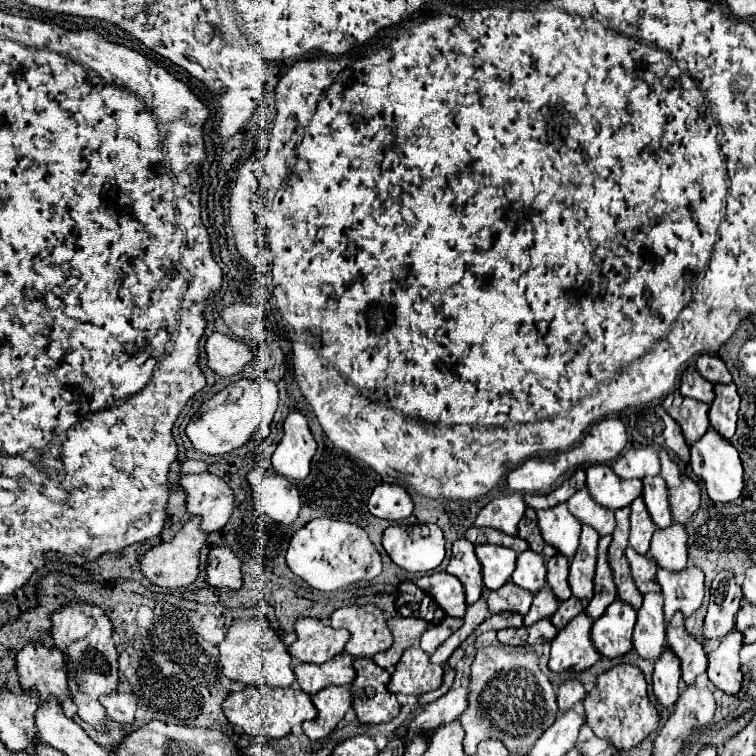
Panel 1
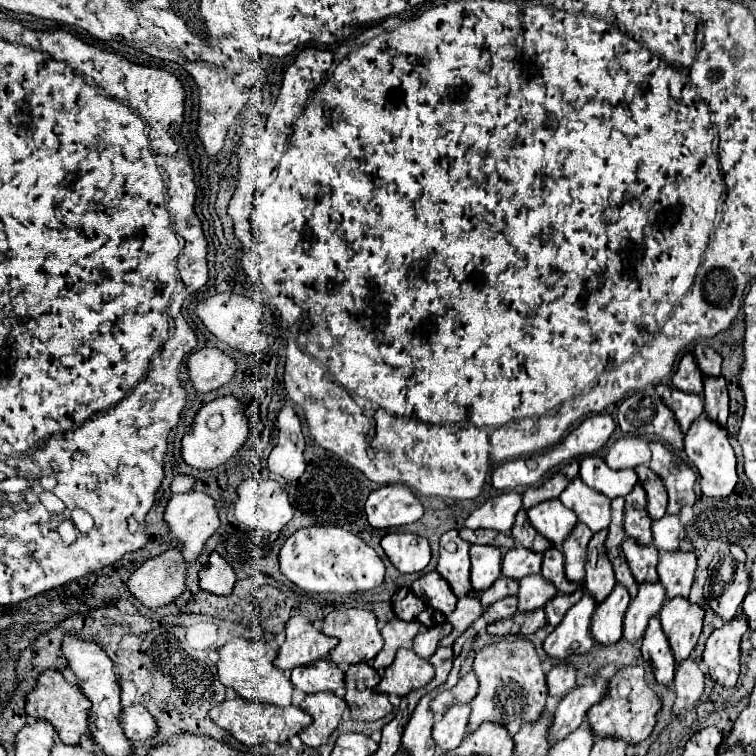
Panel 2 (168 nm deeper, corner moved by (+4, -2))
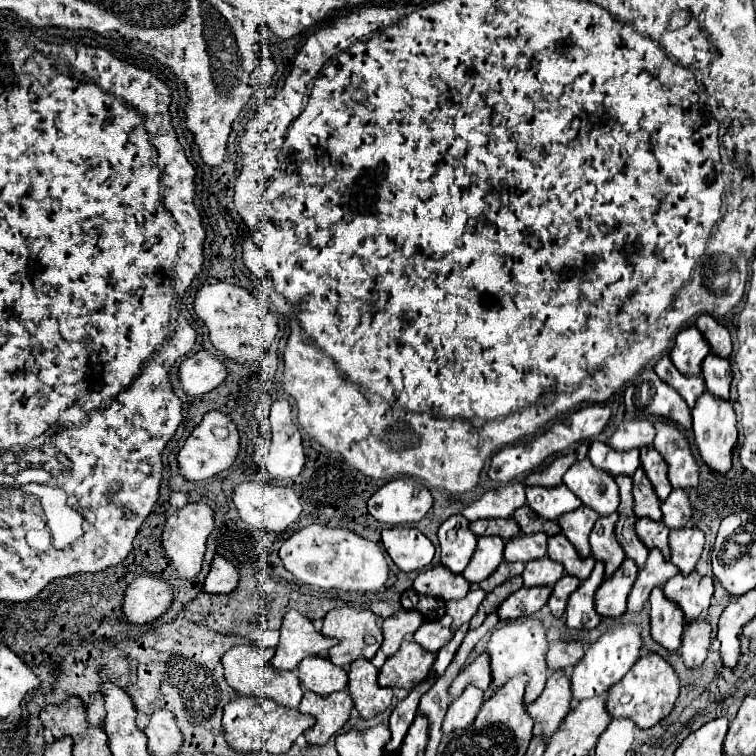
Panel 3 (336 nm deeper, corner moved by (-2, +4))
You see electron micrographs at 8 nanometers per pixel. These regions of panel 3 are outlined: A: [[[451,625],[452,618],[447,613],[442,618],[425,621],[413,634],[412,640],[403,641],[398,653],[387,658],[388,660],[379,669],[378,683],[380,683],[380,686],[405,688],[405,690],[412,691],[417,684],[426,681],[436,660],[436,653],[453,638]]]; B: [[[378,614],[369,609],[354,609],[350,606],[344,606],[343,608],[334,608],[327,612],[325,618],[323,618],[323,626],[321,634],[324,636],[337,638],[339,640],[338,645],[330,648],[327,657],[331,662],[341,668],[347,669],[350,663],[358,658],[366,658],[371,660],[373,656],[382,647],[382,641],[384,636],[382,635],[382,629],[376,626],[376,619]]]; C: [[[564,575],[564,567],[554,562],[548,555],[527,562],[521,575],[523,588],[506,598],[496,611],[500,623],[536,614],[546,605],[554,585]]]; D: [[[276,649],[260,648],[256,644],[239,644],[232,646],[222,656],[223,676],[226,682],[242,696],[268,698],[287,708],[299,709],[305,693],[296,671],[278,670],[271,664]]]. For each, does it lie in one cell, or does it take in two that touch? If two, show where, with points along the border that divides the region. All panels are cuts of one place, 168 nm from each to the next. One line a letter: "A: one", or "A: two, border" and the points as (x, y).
A: two, border (412, 640), (424, 647), (435, 653)
B: one
C: two, border (523, 587), (533, 587), (536, 585), (549, 585), (552, 587)
D: one

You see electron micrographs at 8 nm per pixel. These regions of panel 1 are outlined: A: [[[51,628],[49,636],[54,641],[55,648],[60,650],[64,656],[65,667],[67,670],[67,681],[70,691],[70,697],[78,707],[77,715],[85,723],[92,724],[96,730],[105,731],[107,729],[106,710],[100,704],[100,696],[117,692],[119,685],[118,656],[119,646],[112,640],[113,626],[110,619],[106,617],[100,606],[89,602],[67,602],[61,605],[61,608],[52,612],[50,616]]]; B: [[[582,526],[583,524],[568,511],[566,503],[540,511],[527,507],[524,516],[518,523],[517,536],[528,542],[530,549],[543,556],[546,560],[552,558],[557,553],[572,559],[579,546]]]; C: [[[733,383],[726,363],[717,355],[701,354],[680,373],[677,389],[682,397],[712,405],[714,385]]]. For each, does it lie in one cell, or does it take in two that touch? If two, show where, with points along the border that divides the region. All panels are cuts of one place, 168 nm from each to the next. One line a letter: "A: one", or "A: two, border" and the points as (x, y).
A: one
B: two, border (537, 511), (536, 522), (540, 535), (557, 552)
C: two, border (693, 363), (694, 367), (713, 385)

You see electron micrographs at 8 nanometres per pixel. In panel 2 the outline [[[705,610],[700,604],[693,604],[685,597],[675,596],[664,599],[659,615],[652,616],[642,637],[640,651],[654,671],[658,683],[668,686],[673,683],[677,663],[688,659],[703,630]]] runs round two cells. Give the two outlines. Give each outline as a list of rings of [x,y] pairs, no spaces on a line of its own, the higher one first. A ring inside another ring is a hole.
[[[685,597],[664,599],[659,618],[677,663],[688,659],[703,630],[705,610]]]
[[[659,615],[652,616],[642,637],[641,654],[654,671],[658,683],[668,686],[673,683],[677,662],[673,656],[668,637],[661,627]]]

